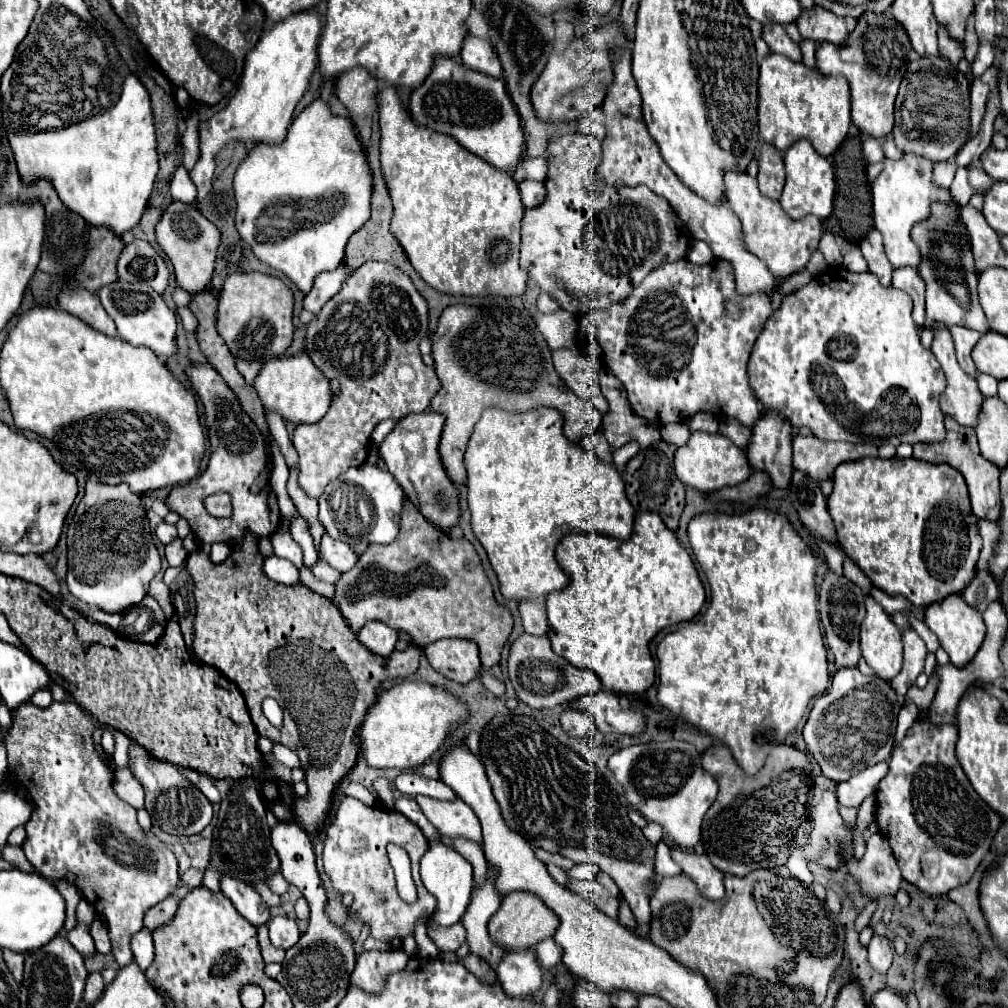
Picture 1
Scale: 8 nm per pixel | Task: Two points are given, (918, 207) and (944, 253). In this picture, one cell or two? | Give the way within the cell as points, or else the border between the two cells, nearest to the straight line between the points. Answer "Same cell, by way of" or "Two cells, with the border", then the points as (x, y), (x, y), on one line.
Two cells, with the border (917, 269), (921, 261), (921, 253), (919, 252), (919, 247), (912, 241), (912, 229), (918, 223), (928, 219), (932, 203), (950, 203), (953, 198)

